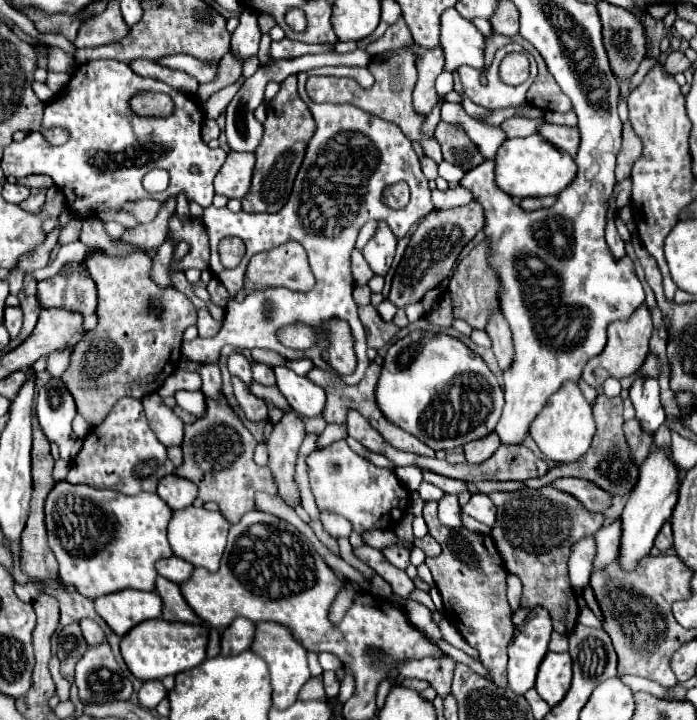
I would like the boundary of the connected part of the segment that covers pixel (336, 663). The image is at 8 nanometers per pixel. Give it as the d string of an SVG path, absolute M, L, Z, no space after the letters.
M319 653L319 663L324 671L335 672L343 667L341 661L331 653Z

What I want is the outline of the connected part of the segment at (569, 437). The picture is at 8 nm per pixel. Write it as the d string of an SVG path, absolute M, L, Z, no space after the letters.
M565 383L561 391L553 393L539 413L539 417L531 425L531 437L543 455L557 463L573 463L581 459L591 447L591 439L595 435L595 421L591 415L591 405L585 401L577 383Z

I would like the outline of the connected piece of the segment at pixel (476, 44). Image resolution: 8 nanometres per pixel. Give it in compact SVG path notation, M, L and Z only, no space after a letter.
M447 9L441 15L441 47L445 53L445 71L455 71L461 65L483 67L485 37L455 9Z

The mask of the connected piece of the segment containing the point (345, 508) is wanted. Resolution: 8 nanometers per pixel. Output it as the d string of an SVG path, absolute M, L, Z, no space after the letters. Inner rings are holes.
M335 441L331 447L313 451L307 457L309 481L319 509L329 509L347 517L357 533L371 529L393 529L407 509L407 489L399 483L395 473L379 469L365 457L351 451L345 441ZM393 509L393 521L385 521Z

